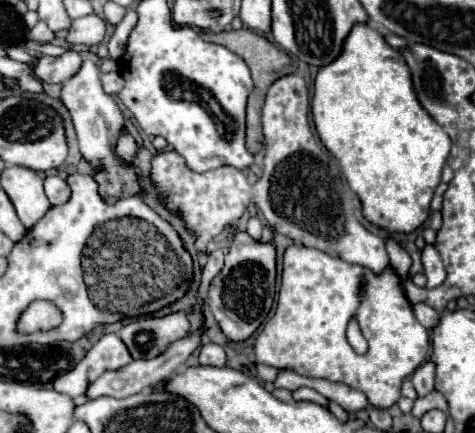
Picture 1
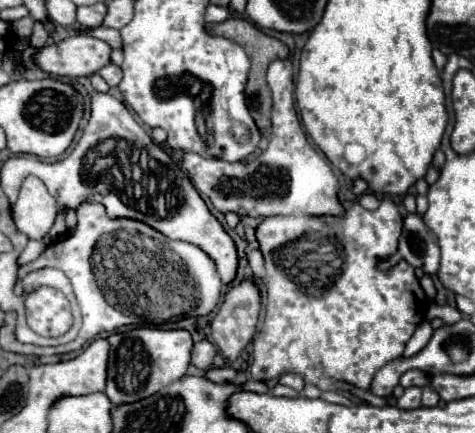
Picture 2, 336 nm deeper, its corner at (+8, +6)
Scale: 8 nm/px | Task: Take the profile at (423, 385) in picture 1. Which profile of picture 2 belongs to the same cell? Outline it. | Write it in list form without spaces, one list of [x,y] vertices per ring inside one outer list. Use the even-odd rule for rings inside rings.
[[[408,387],[404,395],[398,399],[400,409],[418,409],[422,405],[422,389],[420,387]]]

